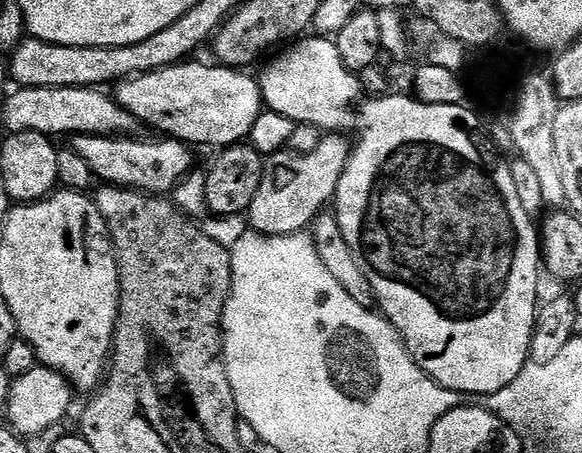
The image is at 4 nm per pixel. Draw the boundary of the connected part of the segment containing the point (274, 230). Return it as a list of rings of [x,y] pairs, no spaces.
[[[345,135],[322,136],[319,147],[315,151],[294,153],[282,151],[274,153],[268,158],[265,174],[259,183],[259,191],[255,191],[255,199],[251,199],[251,207],[247,211],[247,221],[256,232],[266,237],[282,237],[288,233],[300,233],[308,230],[313,225],[319,213],[326,208],[325,205],[337,196],[339,179],[349,162],[351,141]]]

